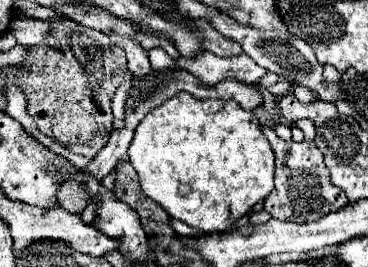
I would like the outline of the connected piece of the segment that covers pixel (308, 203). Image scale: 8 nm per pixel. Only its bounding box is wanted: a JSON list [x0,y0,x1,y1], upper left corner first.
[262,126,348,222]

